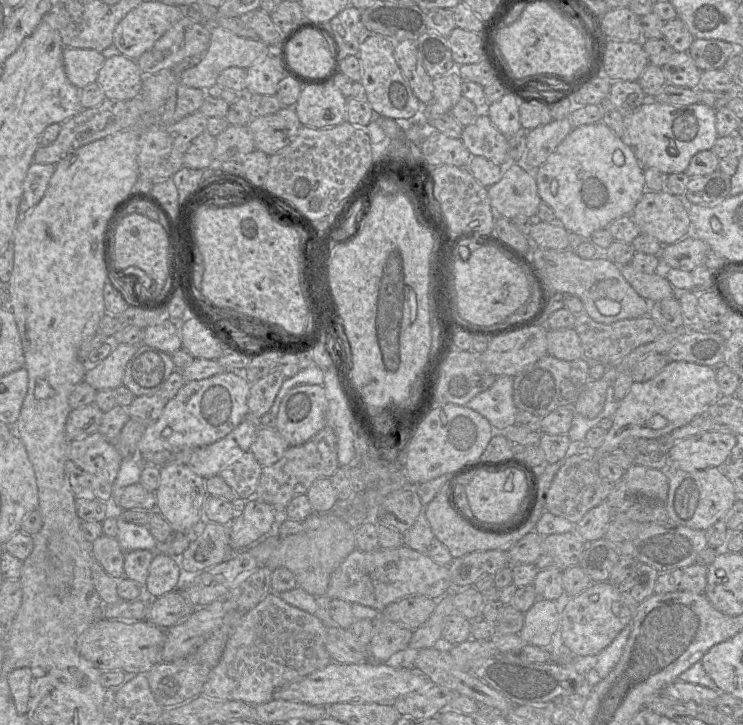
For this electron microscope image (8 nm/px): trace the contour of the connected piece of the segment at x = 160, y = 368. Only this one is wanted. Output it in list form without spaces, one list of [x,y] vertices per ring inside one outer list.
[[[141,343],[126,365],[122,383],[135,397],[154,395],[175,369],[171,355]]]

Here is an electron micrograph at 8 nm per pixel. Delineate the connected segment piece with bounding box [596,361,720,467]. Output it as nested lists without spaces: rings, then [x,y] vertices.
[[[669,361],[667,365],[653,378],[645,382],[633,382],[630,386],[625,397],[618,403],[617,410],[613,415],[613,425],[607,431],[605,439],[601,446],[596,450],[597,453],[597,467],[598,467],[598,459],[602,455],[606,455],[614,449],[620,447],[620,444],[628,439],[628,438],[655,438],[655,439],[663,439],[666,435],[671,433],[673,430],[682,427],[689,423],[694,417],[701,414],[705,411],[710,405],[712,405],[720,396],[720,389],[716,380],[716,369],[713,367],[709,367],[707,365],[701,365],[697,363],[691,363],[686,361]]]

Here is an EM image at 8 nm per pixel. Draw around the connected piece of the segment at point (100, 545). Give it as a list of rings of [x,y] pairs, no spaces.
[[[102,535],[91,544],[92,556],[112,578],[119,580],[124,576],[125,552],[117,538]]]

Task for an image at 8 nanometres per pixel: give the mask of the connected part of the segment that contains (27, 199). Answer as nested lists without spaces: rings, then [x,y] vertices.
[[[32,163],[23,183],[20,201],[20,217],[36,206],[46,193],[50,179],[55,172],[53,164]]]

